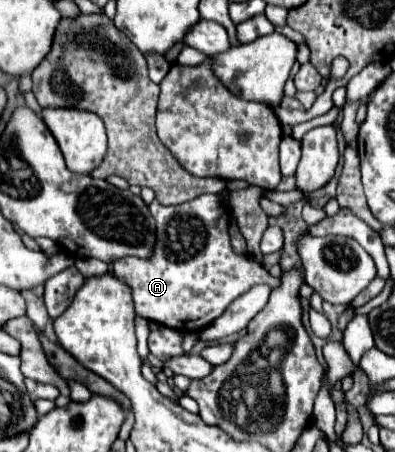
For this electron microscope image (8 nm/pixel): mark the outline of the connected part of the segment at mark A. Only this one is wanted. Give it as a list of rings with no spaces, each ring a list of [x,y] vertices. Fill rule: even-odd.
[[[200,195],[182,205],[160,205],[152,201],[150,213],[156,219],[156,247],[150,259],[126,257],[114,263],[114,273],[124,279],[132,287],[132,297],[136,305],[136,313],[148,321],[156,321],[160,325],[178,329],[178,331],[196,331],[208,327],[214,319],[218,319],[228,305],[246,293],[250,287],[258,283],[266,283],[270,287],[278,287],[280,279],[272,277],[258,261],[254,261],[246,253],[236,253],[230,243],[230,207],[222,201],[220,195]]]

